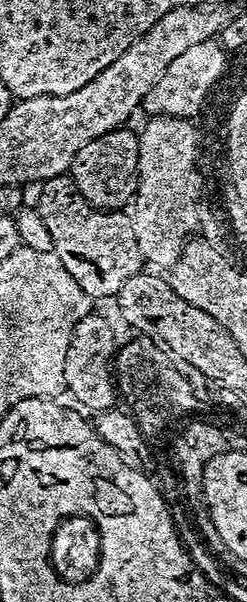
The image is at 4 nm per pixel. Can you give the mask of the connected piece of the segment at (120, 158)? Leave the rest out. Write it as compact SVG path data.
M126 130L111 131L105 136L99 151L91 150L85 157L79 158L72 168L73 186L93 207L107 213L121 212L121 207L129 208L138 194L139 136Z

